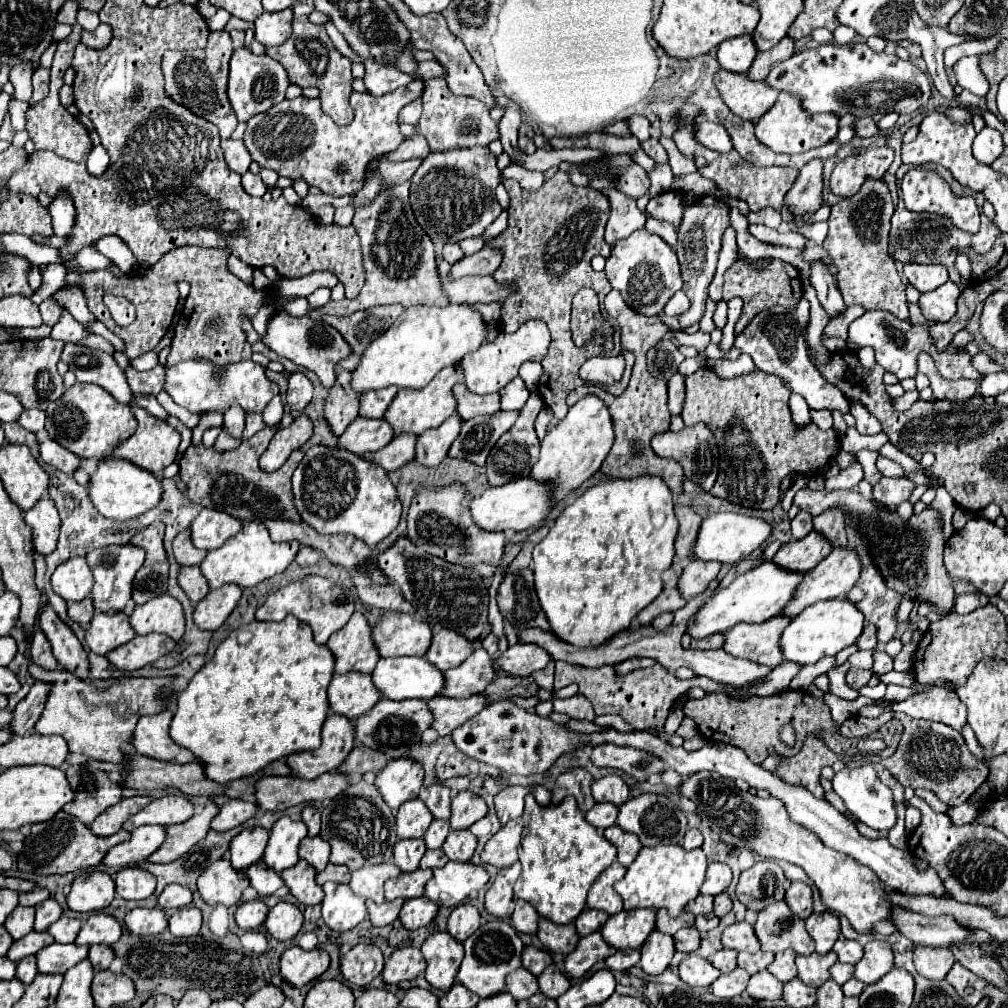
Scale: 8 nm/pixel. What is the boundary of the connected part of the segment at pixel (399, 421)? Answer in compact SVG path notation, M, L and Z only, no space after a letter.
M453 364L453 366L445 366L439 372L439 376L435 376L435 380L431 380L431 384L427 384L421 390L401 388L385 412L385 418L393 426L395 434L401 434L401 432L421 434L423 430L441 426L457 408L453 386L459 382L463 382L463 368L461 368L461 364Z

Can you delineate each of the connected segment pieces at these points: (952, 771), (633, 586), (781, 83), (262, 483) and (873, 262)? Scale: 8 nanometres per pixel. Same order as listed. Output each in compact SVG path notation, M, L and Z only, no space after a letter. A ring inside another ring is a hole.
M901 716L903 734L893 756L885 758L885 768L903 784L911 788L927 788L935 792L947 806L959 806L971 798L971 794L987 780L989 768L985 762L979 762L969 750L961 734L951 726L915 720L911 716Z
M647 474L629 480L607 480L579 496L559 514L555 526L533 550L535 590L551 632L575 646L599 646L613 634L627 630L631 620L659 596L663 588L661 574L675 556L677 530L673 496L661 476ZM657 512L665 516L661 526L653 524L653 514Z
M865 42L843 44L843 46L823 44L823 46L813 46L813 48L795 52L795 56L791 56L785 62L779 62L769 72L767 82L773 88L797 94L803 100L803 108L807 108L809 112L835 112L839 116L853 114L857 118L863 118L867 112L871 116L877 116L877 114L887 114L891 110L899 112L899 114L911 114L917 108L921 108L923 104L927 104L927 100L931 98L929 78L913 62L899 60L897 56L893 56L893 54L889 56L885 52L877 54Z
M289 412L283 414L281 422L275 426L265 426L259 430L253 438L243 440L239 450L231 452L215 452L211 448L195 448L189 446L181 458L181 470L179 478L187 486L187 496L195 500L195 504L201 504L211 510L227 512L243 522L253 522L253 520L291 520L291 522L301 522L301 516L295 508L293 502L293 490L291 490L291 472L297 468L299 462L303 459L304 452L301 449L294 450L288 461L275 472L267 474L259 468L259 458L267 450L269 440L273 434L289 426L293 422L293 416ZM237 476L237 478L229 478ZM245 476L245 478L243 478Z
M867 178L861 190L831 206L829 234L823 242L829 258L837 268L837 284L847 306L859 304L865 310L887 310L901 320L909 320L905 298L905 284L901 282L895 260L887 252L889 218L893 216L893 202L883 180Z

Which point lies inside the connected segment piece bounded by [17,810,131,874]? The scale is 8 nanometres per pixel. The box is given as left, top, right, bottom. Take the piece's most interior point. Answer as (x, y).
(63, 844)

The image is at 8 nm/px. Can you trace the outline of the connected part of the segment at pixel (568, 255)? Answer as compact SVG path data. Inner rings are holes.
M557 172L551 180L531 192L519 186L517 180L505 180L505 190L511 196L511 204L507 208L509 224L507 228L487 240L485 244L491 248L499 248L503 252L503 262L499 270L493 274L495 280L515 282L519 292L509 296L503 302L503 330L517 330L525 318L539 318L547 322L551 330L551 346L549 354L543 358L543 376L539 382L539 392L545 404L553 410L555 418L561 420L567 414L567 394L585 382L579 378L579 368L587 358L595 356L617 356L621 354L620 332L614 328L614 348L609 354L603 350L605 343L601 332L595 332L593 340L585 347L577 347L571 340L569 330L569 314L571 300L579 292L579 288L593 288L597 292L602 315L608 315L603 307L605 296L611 292L611 284L603 272L595 272L591 268L591 258L595 254L607 256L611 248L603 240L603 230L607 216L611 212L611 204L607 196L591 186L579 188L569 180L567 172Z

